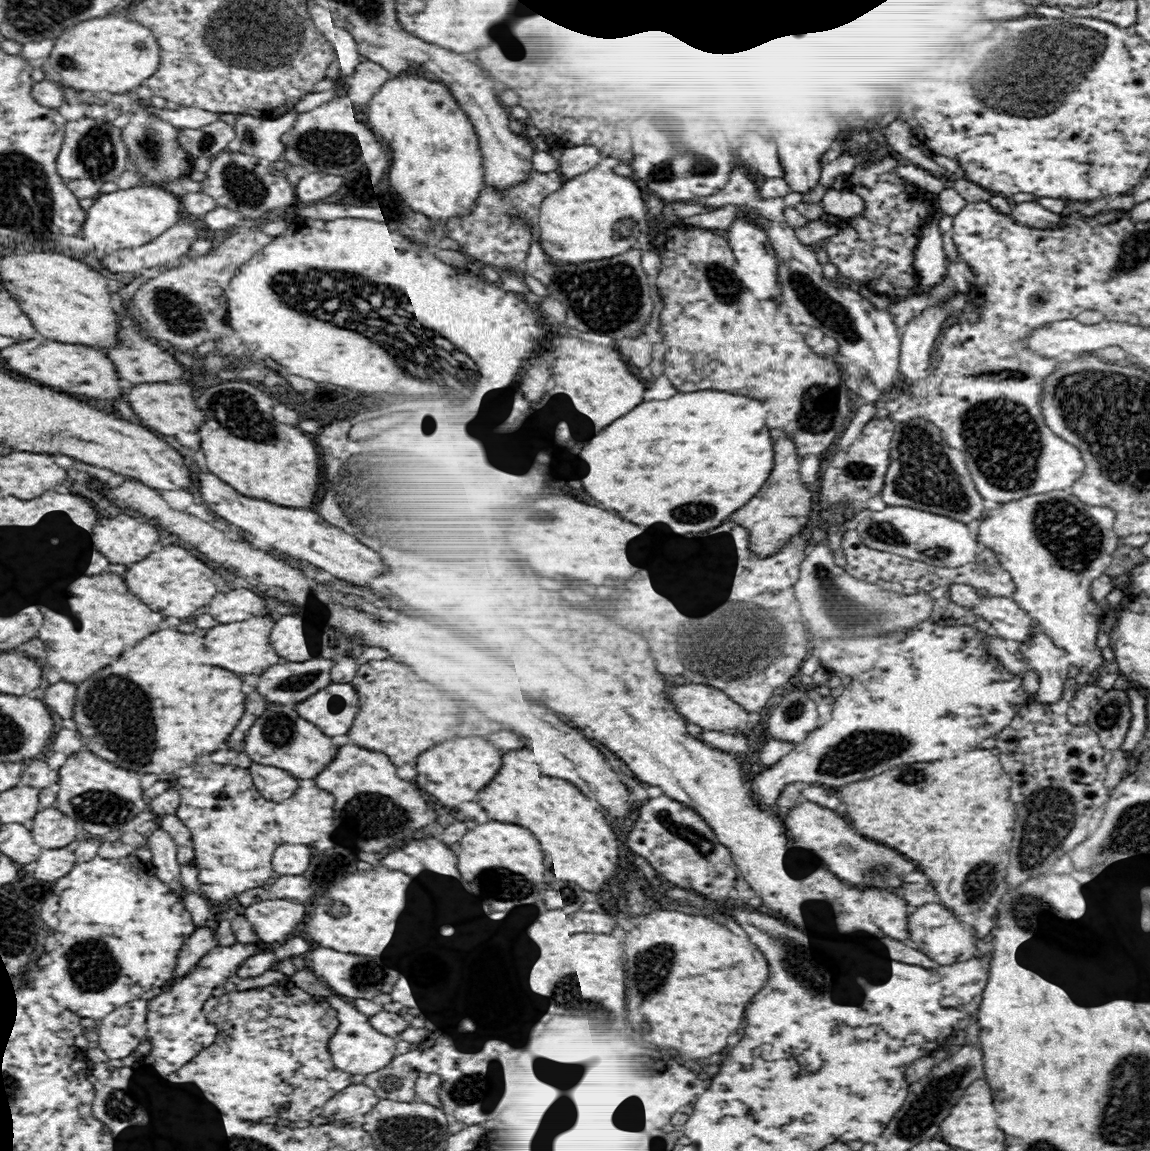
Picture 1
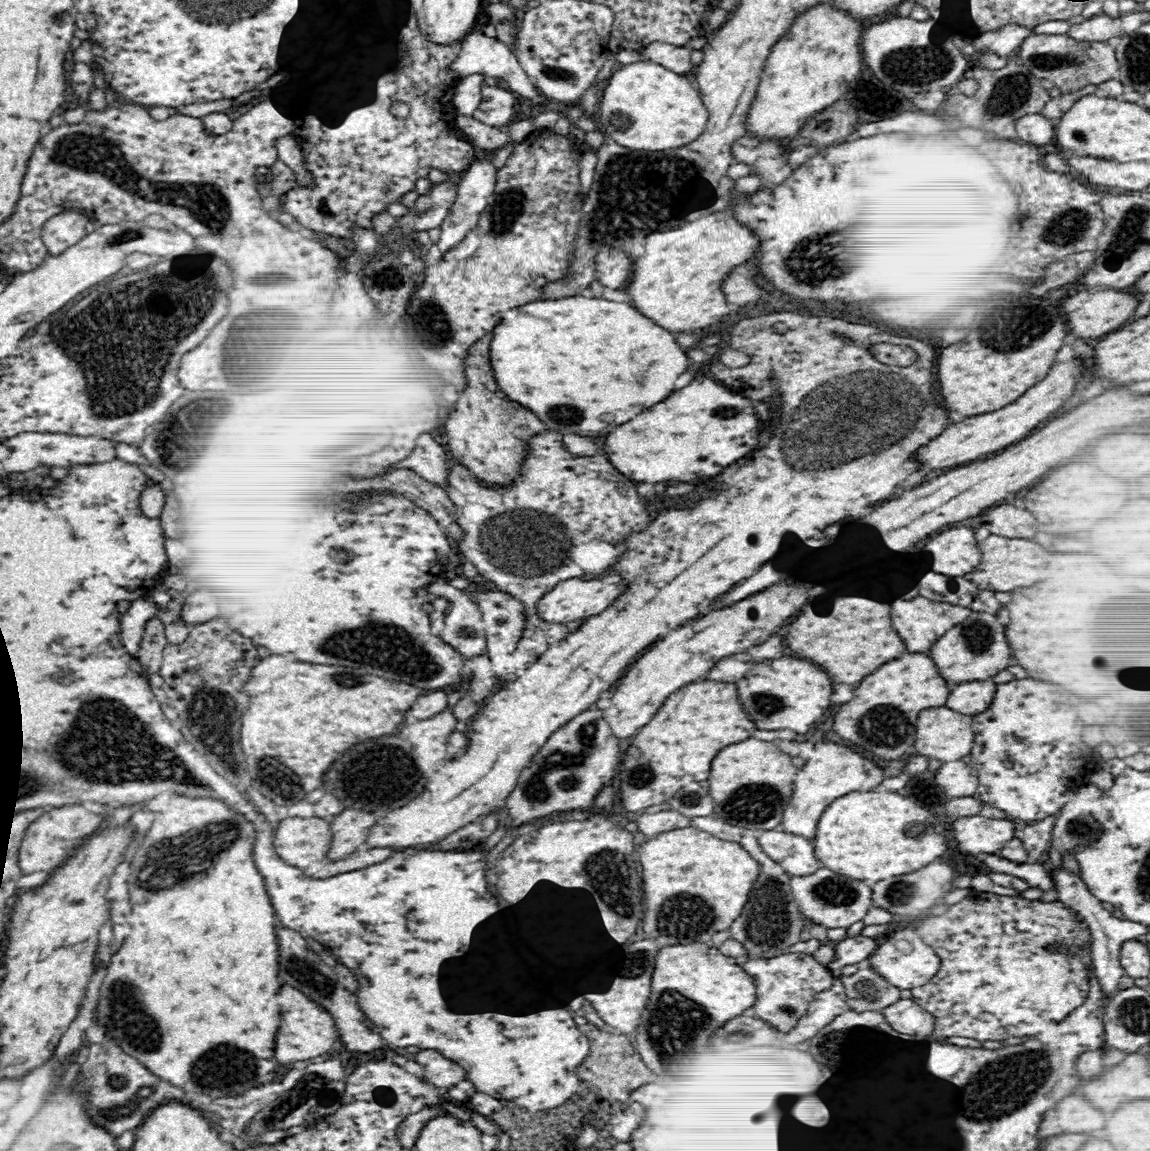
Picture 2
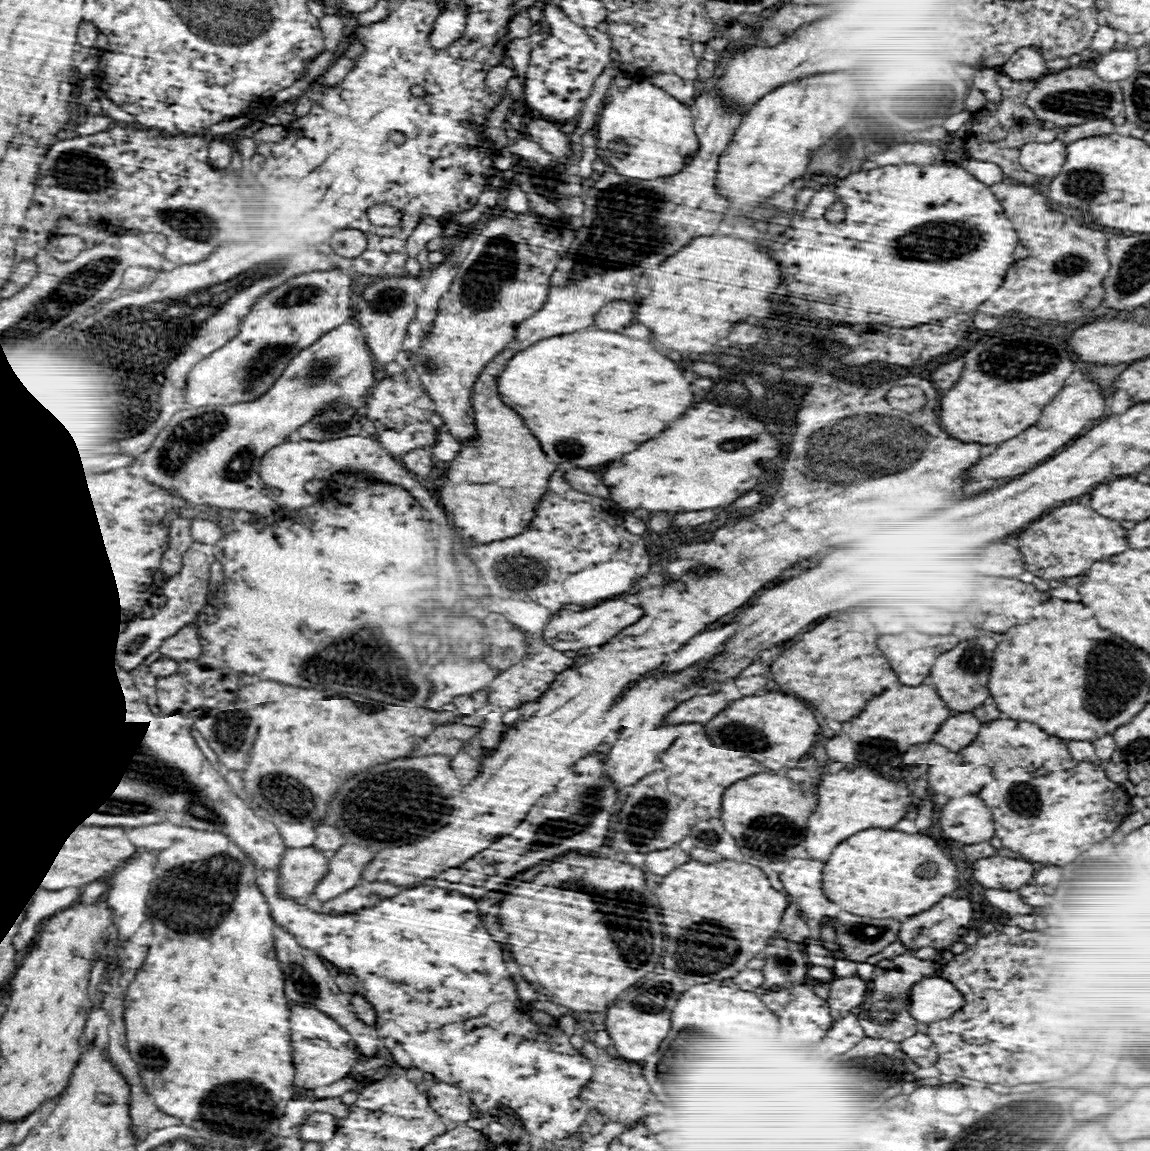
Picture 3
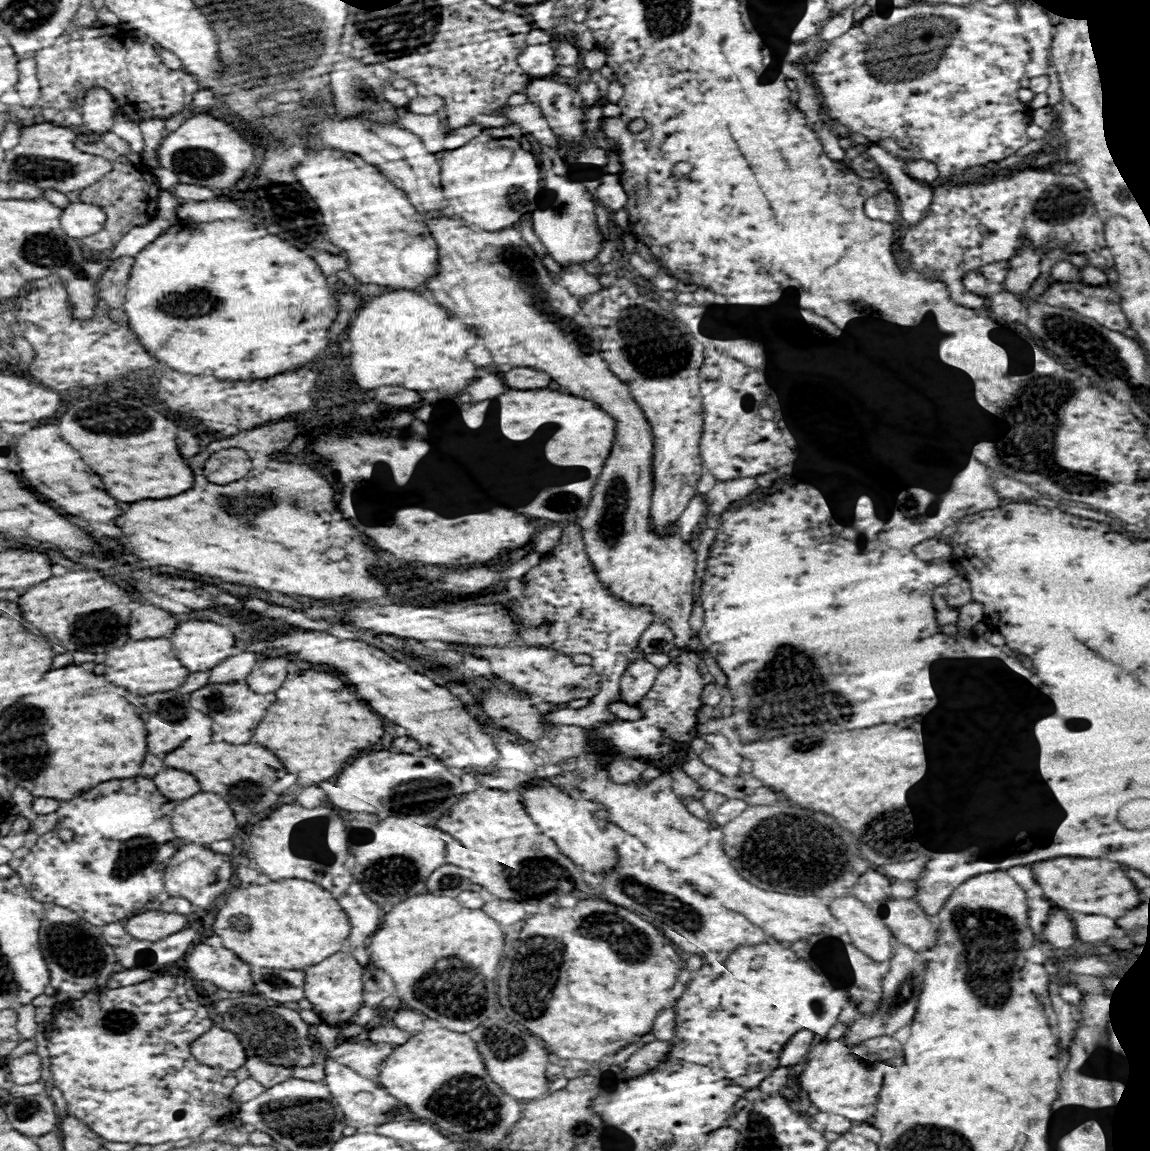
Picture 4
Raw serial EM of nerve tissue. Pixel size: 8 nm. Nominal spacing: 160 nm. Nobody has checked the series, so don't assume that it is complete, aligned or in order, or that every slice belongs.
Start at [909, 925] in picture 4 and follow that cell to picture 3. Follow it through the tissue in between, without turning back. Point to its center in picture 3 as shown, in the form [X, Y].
[302, 869]

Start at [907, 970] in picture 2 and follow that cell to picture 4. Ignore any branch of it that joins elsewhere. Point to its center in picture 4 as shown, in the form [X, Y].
[220, 1048]

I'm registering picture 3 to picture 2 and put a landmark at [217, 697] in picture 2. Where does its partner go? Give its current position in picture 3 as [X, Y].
[235, 720]

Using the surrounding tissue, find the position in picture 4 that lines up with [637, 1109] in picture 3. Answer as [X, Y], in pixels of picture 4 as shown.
[534, 1150]

